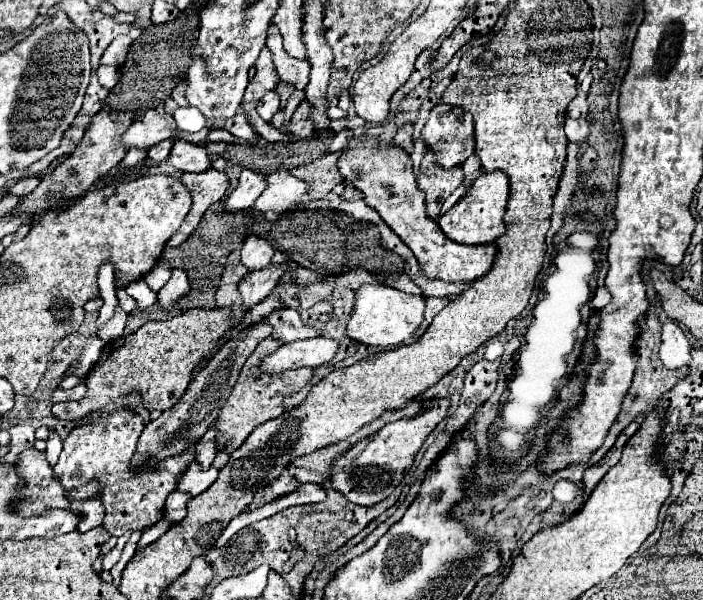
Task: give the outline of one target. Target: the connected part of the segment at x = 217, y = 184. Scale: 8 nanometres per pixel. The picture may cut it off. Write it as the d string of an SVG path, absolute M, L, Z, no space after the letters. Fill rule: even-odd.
M209 169L203 173L183 173L183 185L189 189L193 205L179 229L171 235L169 245L181 245L195 231L203 213L215 201L221 201L225 197L225 193L229 191L229 177L217 169Z

